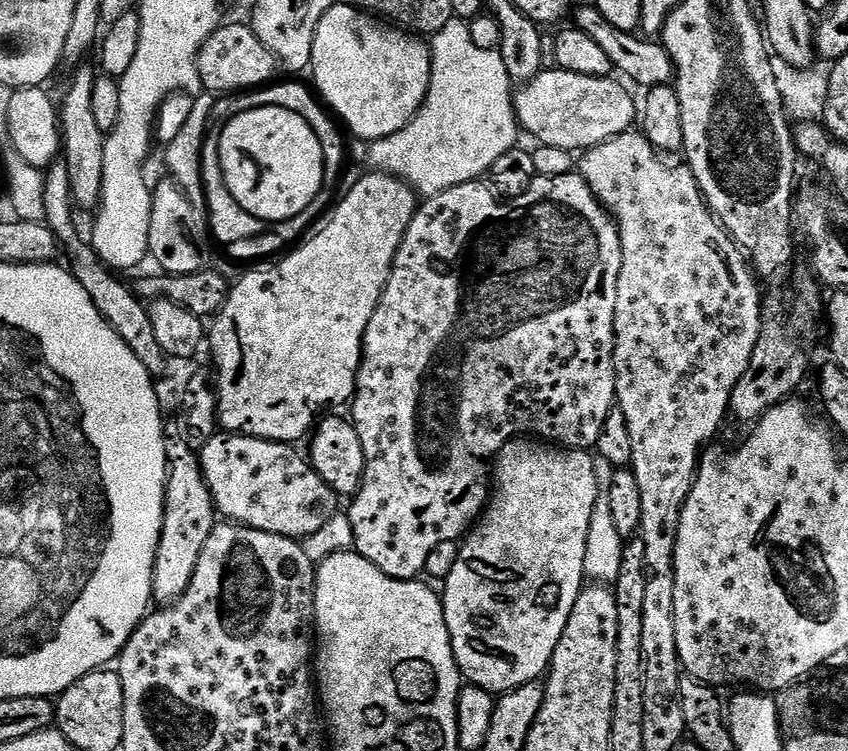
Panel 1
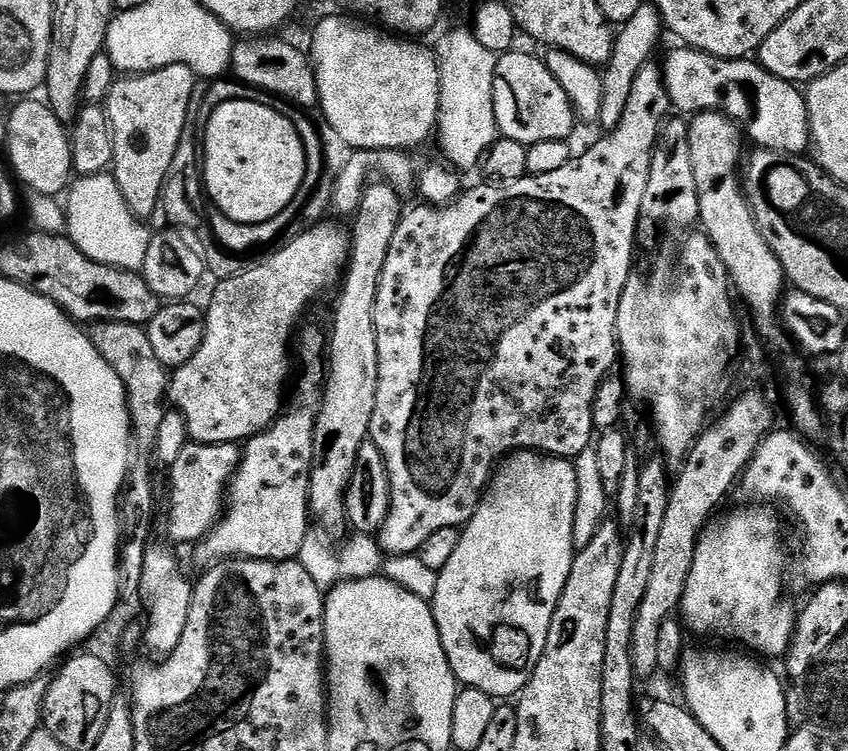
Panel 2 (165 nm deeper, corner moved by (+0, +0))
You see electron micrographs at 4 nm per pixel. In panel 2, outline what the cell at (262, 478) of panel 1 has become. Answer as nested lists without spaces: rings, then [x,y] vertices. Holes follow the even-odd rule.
[[[189,442],[170,465],[172,505],[168,508],[168,536],[171,543],[195,545],[222,519],[228,485],[240,465],[241,449],[234,444],[197,444]]]

